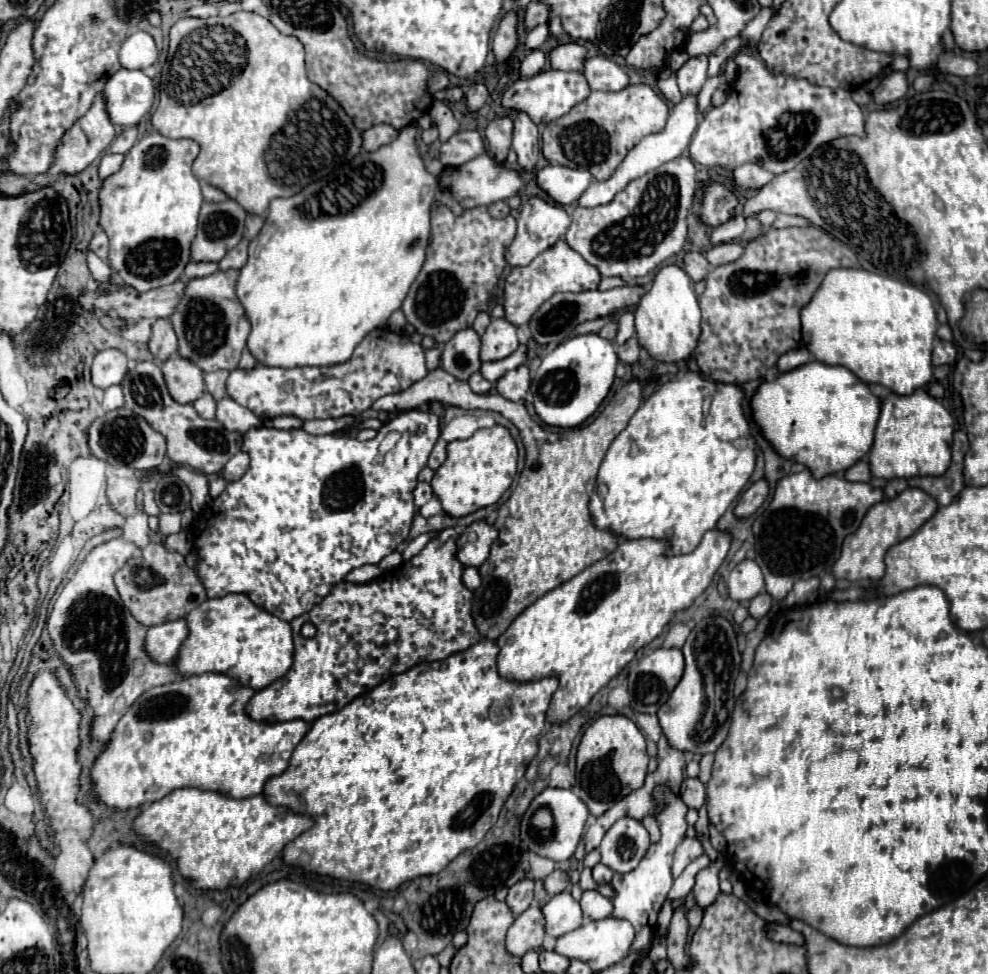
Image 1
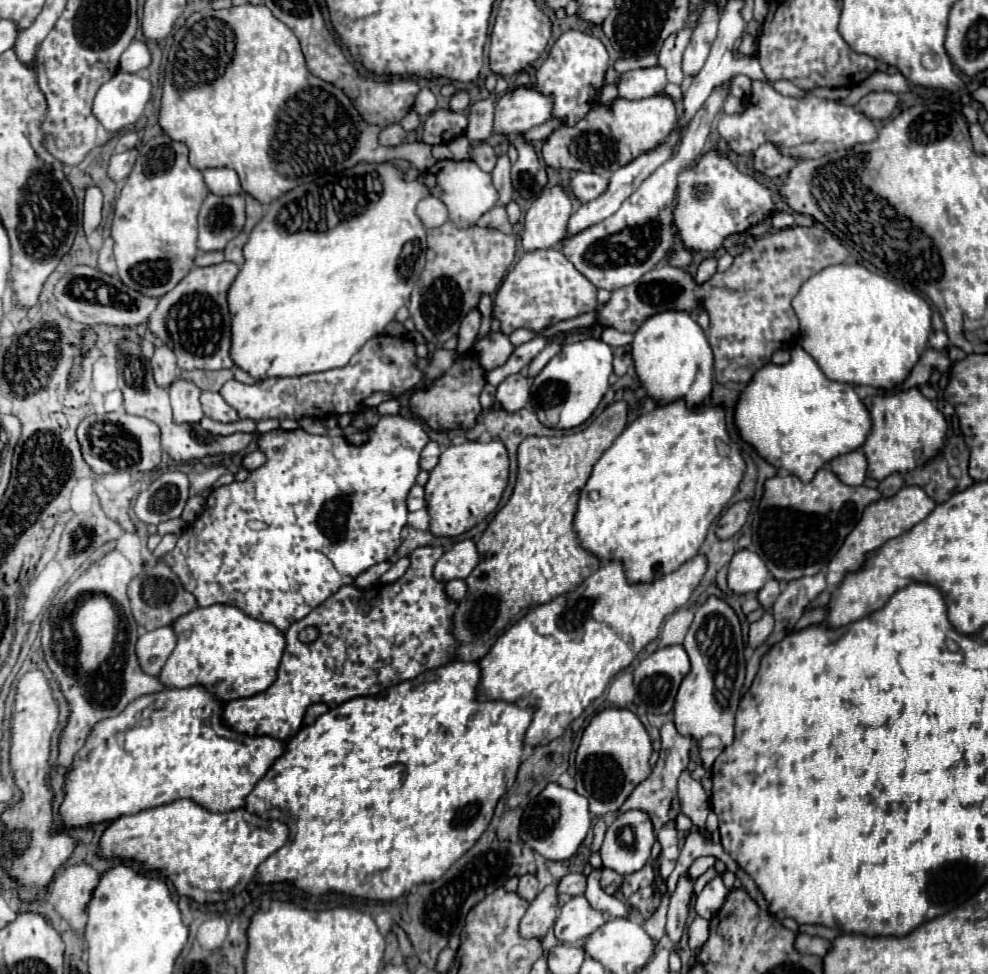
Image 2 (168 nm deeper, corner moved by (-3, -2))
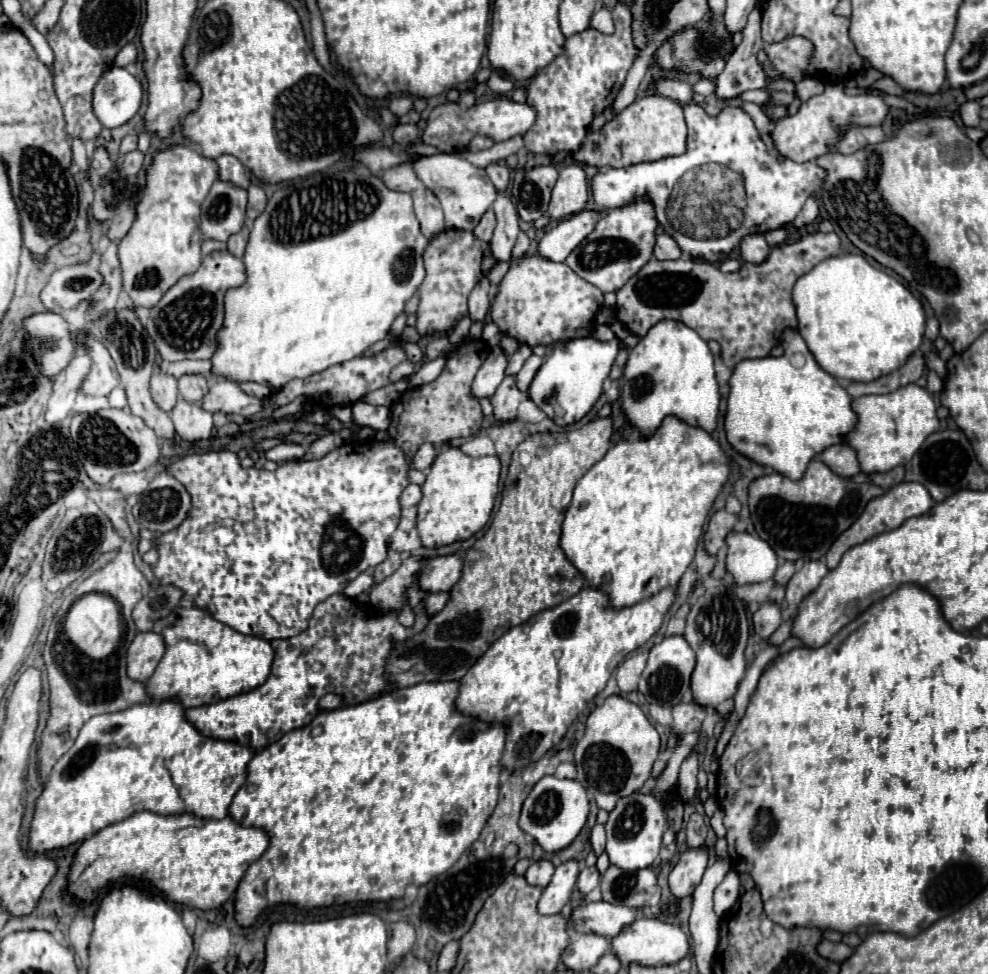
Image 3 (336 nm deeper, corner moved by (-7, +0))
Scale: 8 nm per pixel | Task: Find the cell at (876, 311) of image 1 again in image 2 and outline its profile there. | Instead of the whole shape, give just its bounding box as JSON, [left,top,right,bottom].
[792,264,932,390]

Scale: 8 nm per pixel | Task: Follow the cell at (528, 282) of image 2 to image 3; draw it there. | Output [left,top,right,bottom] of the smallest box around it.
[490,256,604,348]

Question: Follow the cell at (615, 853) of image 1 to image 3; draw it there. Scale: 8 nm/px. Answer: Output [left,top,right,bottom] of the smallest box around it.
[606,792,666,872]

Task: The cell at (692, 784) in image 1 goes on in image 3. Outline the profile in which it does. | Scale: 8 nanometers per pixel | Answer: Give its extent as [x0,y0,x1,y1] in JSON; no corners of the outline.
[678,752,698,802]

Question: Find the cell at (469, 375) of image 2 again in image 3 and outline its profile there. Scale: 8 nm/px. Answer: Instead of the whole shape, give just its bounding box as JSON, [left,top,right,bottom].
[388,338,488,464]

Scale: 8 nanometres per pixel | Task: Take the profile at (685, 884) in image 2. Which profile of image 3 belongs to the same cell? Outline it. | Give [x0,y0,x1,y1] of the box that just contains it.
[670,846,708,898]

